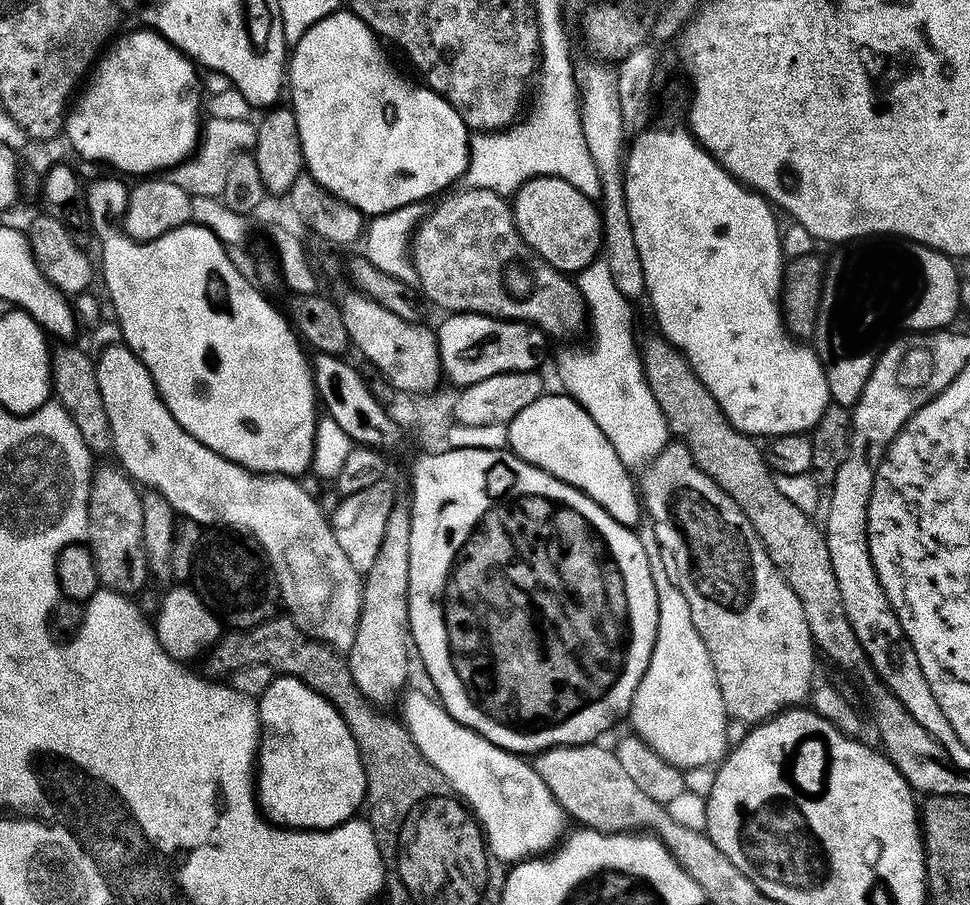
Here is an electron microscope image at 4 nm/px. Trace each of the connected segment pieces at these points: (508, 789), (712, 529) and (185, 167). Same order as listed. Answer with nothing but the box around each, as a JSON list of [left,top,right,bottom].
[[402,690,565,862],[638,442,818,726],[164,117,257,197]]

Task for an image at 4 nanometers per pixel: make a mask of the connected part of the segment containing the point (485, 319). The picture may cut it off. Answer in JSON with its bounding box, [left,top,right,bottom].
[435,312,546,386]

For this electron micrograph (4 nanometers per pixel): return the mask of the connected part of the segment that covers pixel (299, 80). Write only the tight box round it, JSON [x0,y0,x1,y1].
[286,10,470,218]

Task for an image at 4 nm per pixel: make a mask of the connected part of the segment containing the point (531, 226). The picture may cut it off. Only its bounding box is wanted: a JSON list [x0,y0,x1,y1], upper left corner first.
[511,176,604,274]

